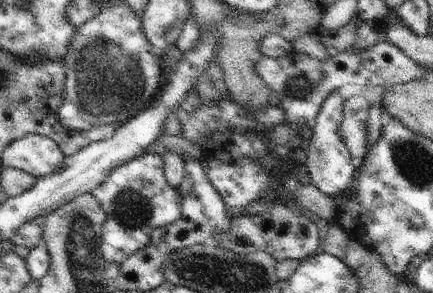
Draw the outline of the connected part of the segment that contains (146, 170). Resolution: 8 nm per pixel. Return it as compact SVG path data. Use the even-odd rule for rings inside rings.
M148 155L133 158L130 162L117 166L104 179L104 182L91 192L91 195L100 203L106 218L101 230L101 259L108 267L112 263L124 264L128 257L131 257L136 251L149 245L150 235L159 228L177 221L182 214L183 198L175 188L172 188L165 177L165 164L160 155Z

